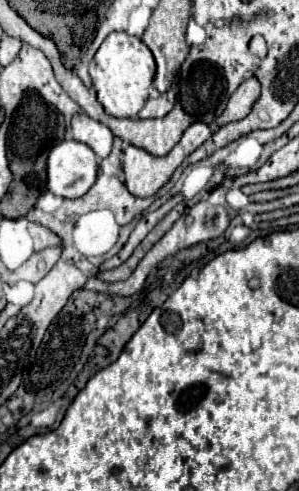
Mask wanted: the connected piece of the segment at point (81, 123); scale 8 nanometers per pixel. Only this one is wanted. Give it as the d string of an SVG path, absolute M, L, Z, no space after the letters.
M83 112L75 114L71 122L71 132L75 140L87 144L99 158L105 158L111 152L113 132L99 120L93 120Z

